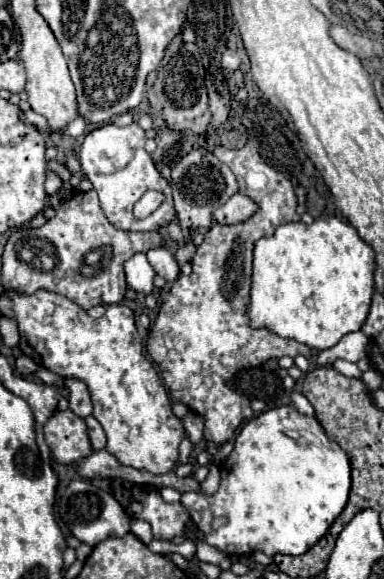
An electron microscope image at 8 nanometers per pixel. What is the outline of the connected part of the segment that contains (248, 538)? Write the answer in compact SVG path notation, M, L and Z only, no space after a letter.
M280 406L258 414L248 420L234 442L234 450L220 468L222 482L214 496L204 496L200 492L184 492L180 502L188 510L194 524L202 530L202 512L210 512L212 520L202 532L204 542L230 554L244 556L250 552L274 554L304 554L308 552L340 516L348 502L350 492L350 462L344 450L332 442L316 418L302 416L296 408Z

